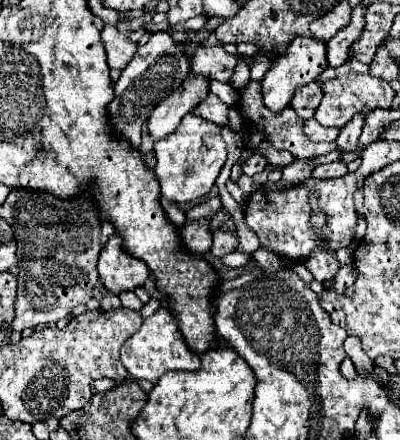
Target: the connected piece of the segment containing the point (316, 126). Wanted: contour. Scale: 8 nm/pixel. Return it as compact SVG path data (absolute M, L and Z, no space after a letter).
M309 118L303 124L303 130L305 130L307 138L309 140L315 140L315 142L333 142L337 138L337 134L339 134L337 128L325 128L315 118Z

